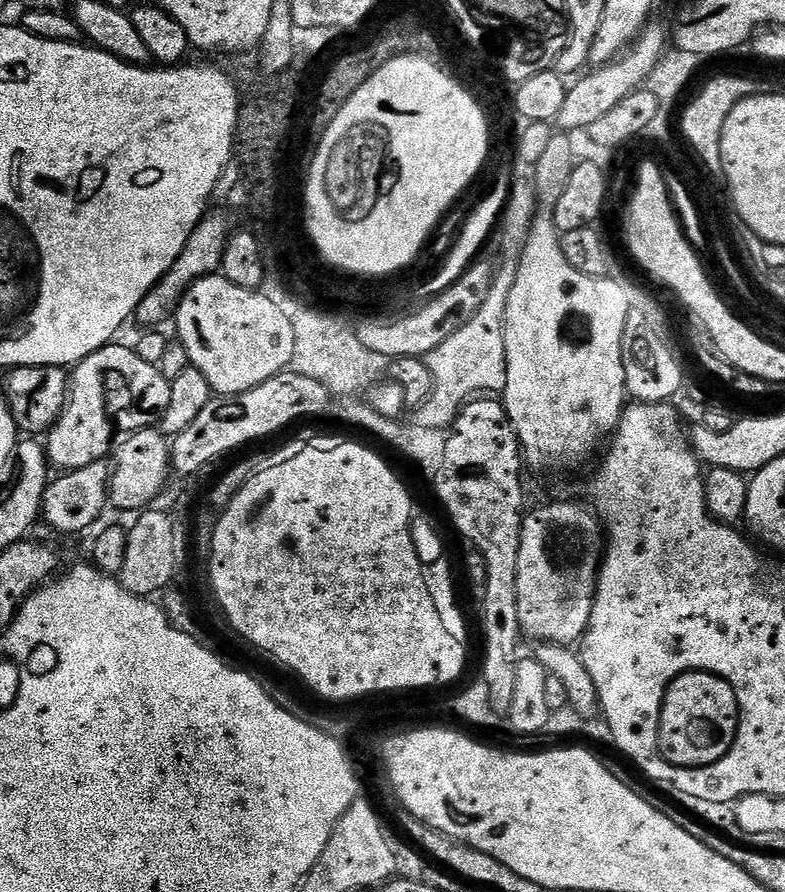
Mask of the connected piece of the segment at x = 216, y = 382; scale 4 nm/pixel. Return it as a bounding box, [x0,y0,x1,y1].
[174,274,294,396]

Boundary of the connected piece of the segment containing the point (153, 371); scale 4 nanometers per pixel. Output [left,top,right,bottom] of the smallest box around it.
[46,342,171,472]

